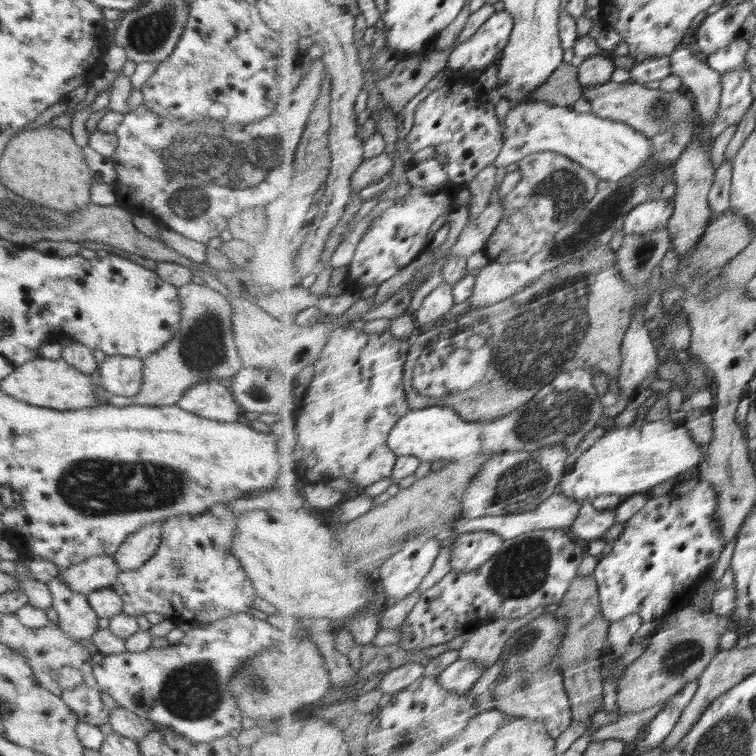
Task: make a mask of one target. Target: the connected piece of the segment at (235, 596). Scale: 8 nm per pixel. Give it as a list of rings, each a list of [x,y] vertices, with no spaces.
[[[226,503],[210,506],[198,515],[183,514],[173,516],[161,523],[160,545],[158,545],[155,554],[153,554],[142,566],[140,566],[140,568],[136,570],[119,571],[116,582],[112,586],[113,592],[116,592],[123,601],[123,613],[138,617],[151,612],[156,612],[165,616],[166,619],[171,619],[176,625],[187,627],[195,621],[211,623],[212,621],[230,616],[232,613],[249,612],[252,607],[261,605],[259,603],[259,597],[252,586],[252,581],[248,578],[248,575],[242,568],[240,561],[232,554],[232,537],[234,537],[234,531],[236,531],[236,515],[227,508]]]

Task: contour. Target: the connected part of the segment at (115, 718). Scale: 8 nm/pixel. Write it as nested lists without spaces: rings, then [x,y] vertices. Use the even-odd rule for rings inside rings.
[[[121,706],[109,712],[108,723],[112,726],[114,733],[134,741],[144,739],[149,730],[156,727],[151,720],[142,718]]]

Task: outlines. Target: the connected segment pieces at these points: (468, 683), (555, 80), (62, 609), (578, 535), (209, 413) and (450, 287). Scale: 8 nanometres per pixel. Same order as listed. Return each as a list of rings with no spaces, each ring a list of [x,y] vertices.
[[[458,658],[440,674],[441,684],[445,689],[463,695],[480,682],[486,670],[478,661]]]
[[[565,63],[534,93],[536,101],[544,101],[554,106],[572,107],[574,102],[583,98],[584,91],[580,67]]]
[[[54,577],[52,580],[49,580],[46,583],[49,588],[49,592],[52,597],[52,607],[58,613],[58,622],[55,623],[57,627],[60,627],[66,634],[69,634],[74,640],[77,640],[77,643],[80,643],[82,646],[85,646],[90,650],[95,652],[94,648],[90,648],[90,643],[92,636],[98,630],[98,619],[99,616],[90,608],[90,604],[86,602],[86,598],[82,594],[74,594],[72,589],[68,588],[66,584],[63,583],[63,580],[60,577]]]
[[[584,502],[576,524],[569,531],[575,539],[587,544],[589,541],[604,539],[608,530],[616,526],[617,522],[617,510],[600,511],[592,503]]]
[[[205,380],[191,386],[177,404],[186,412],[218,422],[237,422],[245,419],[242,408],[224,381]]]
[[[444,282],[434,289],[417,311],[416,323],[419,325],[433,324],[444,314],[451,312],[450,310],[456,306],[454,287],[455,285]]]

